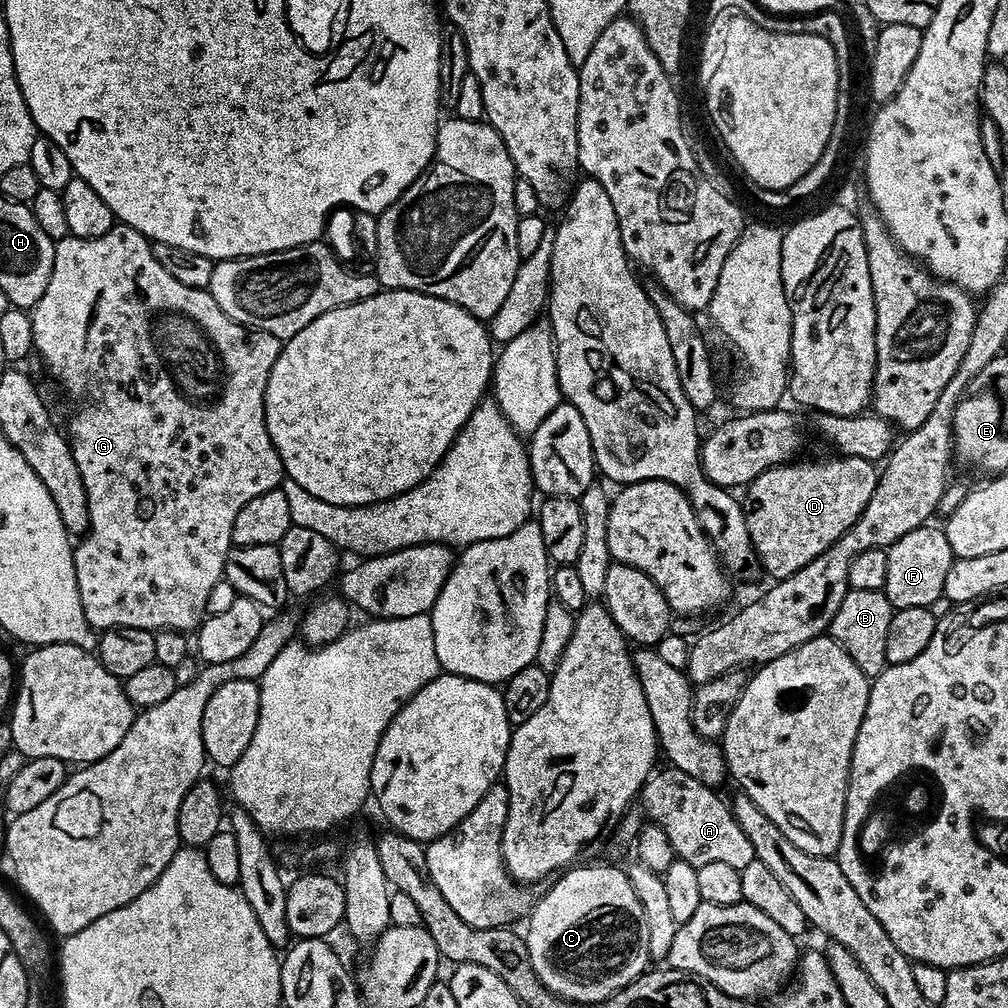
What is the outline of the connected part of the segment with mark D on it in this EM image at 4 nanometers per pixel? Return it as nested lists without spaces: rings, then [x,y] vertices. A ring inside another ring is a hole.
[[[839,454],[833,455],[833,457],[833,460],[804,460],[801,464],[796,464],[797,462],[775,464],[770,470],[758,474],[758,478],[754,478],[751,484],[747,485],[748,500],[743,501],[746,530],[750,534],[750,542],[756,551],[759,567],[764,567],[772,575],[771,579],[773,581],[785,580],[790,574],[802,570],[802,566],[814,562],[814,558],[818,558],[818,554],[822,554],[834,542],[838,542],[838,538],[842,538],[842,534],[846,534],[846,530],[850,530],[850,526],[854,526],[854,522],[862,514],[862,510],[866,510],[866,502],[870,502],[870,494],[874,494],[878,479],[878,468],[873,461],[857,456],[841,456]]]

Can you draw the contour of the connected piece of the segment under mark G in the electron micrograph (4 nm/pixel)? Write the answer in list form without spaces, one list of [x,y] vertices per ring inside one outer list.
[[[119,222],[113,223],[112,228],[98,238],[78,238],[69,234],[55,241],[54,270],[50,270],[46,294],[42,294],[42,298],[38,298],[36,305],[30,309],[34,326],[32,346],[35,355],[44,359],[49,374],[68,391],[74,403],[80,404],[66,427],[66,435],[72,446],[74,462],[78,462],[78,474],[82,474],[82,486],[86,486],[86,506],[90,506],[88,530],[75,545],[72,554],[78,594],[82,598],[82,614],[86,614],[89,628],[141,628],[153,634],[169,628],[188,634],[199,629],[209,611],[208,599],[216,583],[224,580],[226,554],[234,547],[232,531],[238,510],[242,510],[250,498],[258,498],[258,494],[281,487],[285,479],[284,467],[266,430],[264,417],[266,382],[270,378],[270,370],[274,370],[282,342],[274,334],[257,332],[230,318],[222,306],[214,302],[211,292],[178,282],[178,278],[173,278],[163,268],[162,262],[154,258],[152,245],[153,241],[141,232]]]

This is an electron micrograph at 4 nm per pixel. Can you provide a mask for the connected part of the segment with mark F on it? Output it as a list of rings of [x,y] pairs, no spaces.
[[[925,526],[910,530],[910,534],[902,534],[902,538],[898,538],[898,542],[894,542],[886,549],[888,554],[886,558],[886,582],[882,591],[886,594],[888,601],[892,603],[893,609],[909,608],[910,606],[932,608],[935,605],[935,600],[939,601],[943,597],[946,573],[950,570],[954,557],[943,527],[932,527]]]

